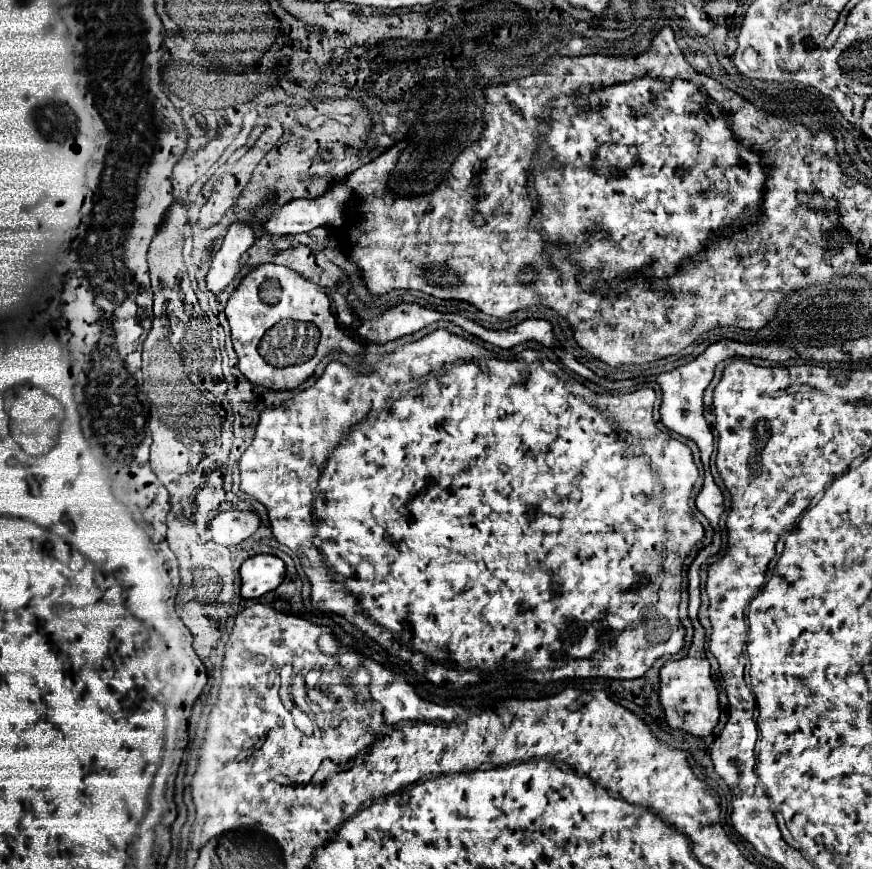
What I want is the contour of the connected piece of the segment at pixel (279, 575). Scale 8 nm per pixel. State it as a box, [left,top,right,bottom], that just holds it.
[240,555,284,599]

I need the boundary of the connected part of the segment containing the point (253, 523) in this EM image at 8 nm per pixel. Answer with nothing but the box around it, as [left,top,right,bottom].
[210,511,260,545]

